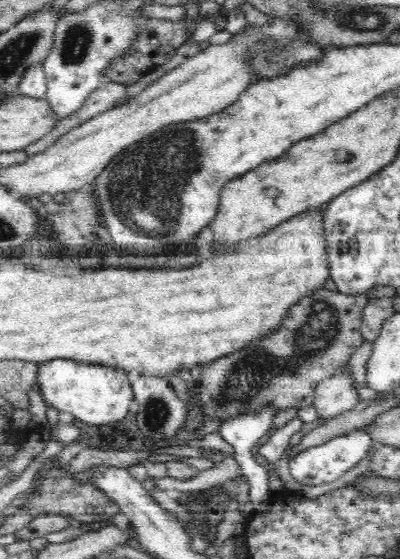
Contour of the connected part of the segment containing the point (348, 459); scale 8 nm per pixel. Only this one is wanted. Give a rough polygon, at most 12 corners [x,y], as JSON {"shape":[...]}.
{"shape":[[355,430],[289,462],[302,486],[342,477],[372,448]]}

